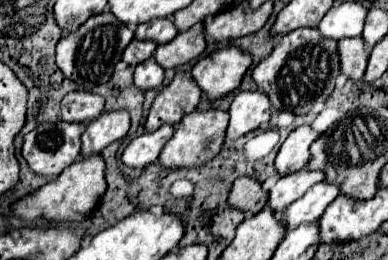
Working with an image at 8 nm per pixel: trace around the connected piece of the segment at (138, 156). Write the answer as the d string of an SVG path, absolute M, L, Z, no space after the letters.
M162 125L154 133L144 133L144 135L132 139L130 145L122 153L122 163L132 169L144 169L146 165L154 163L162 151L162 147L172 137L172 133L174 133L172 125Z

